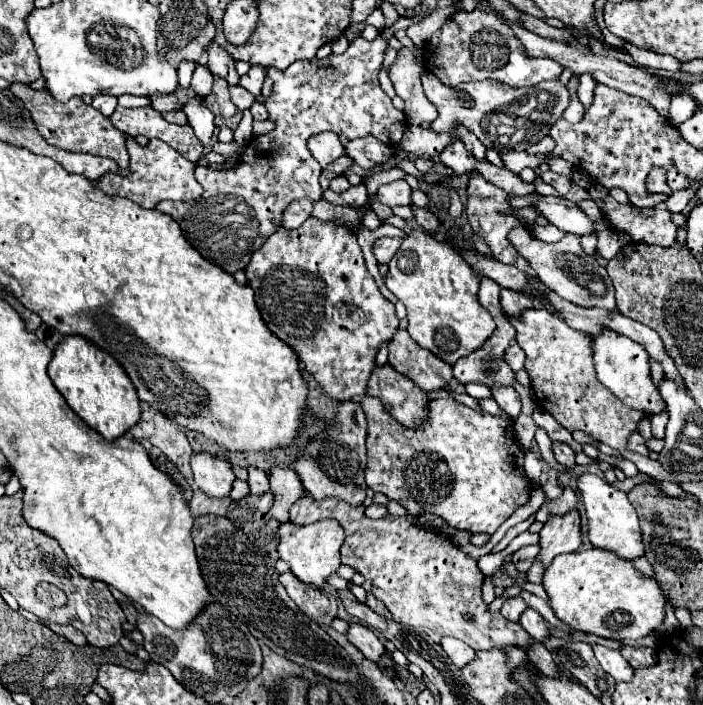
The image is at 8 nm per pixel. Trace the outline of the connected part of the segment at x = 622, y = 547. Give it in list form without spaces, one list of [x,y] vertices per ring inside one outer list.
[[[583,473],[577,479],[577,489],[581,491],[581,499],[587,511],[589,519],[589,541],[593,547],[615,551],[623,559],[635,559],[643,555],[643,543],[641,543],[641,529],[639,529],[639,517],[633,509],[631,501],[627,499],[625,491],[615,489],[605,479],[593,473]]]

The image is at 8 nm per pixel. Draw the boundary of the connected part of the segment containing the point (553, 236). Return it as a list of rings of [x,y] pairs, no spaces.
[[[533,225],[531,231],[533,231],[533,235],[535,235],[537,239],[541,239],[541,241],[549,241],[549,243],[561,241],[561,237],[565,237],[565,233],[561,233],[561,229],[557,229],[555,225],[545,225],[545,227],[541,227],[541,225]]]

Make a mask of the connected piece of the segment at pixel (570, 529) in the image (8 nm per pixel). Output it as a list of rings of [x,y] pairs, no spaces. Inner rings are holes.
[[[577,509],[565,513],[563,517],[549,517],[549,521],[543,525],[539,533],[539,555],[537,561],[547,567],[557,555],[577,551],[583,543],[581,539],[581,519]]]

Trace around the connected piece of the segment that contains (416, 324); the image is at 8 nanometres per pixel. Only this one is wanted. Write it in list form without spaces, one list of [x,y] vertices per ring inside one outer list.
[[[423,229],[411,231],[409,237],[401,243],[393,259],[389,261],[389,273],[385,277],[389,291],[407,307],[407,321],[409,333],[413,341],[431,353],[439,355],[443,361],[453,365],[457,359],[469,355],[477,347],[485,343],[485,339],[495,331],[495,321],[489,311],[479,303],[479,277],[475,275],[473,267],[445,241],[437,241],[433,235],[425,233]]]

